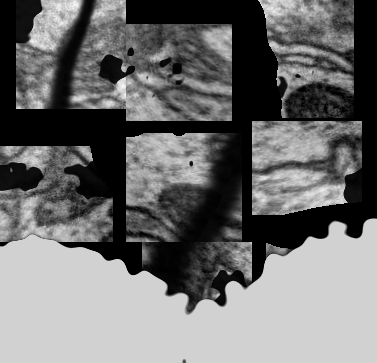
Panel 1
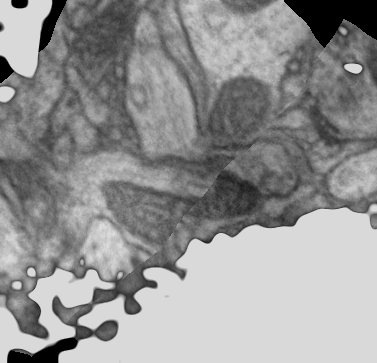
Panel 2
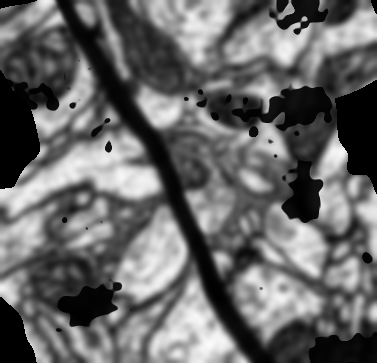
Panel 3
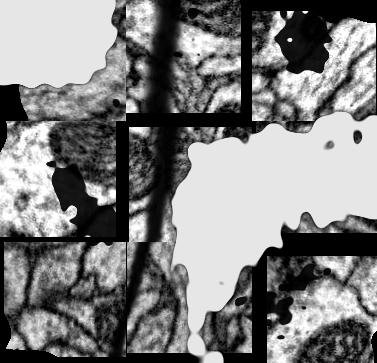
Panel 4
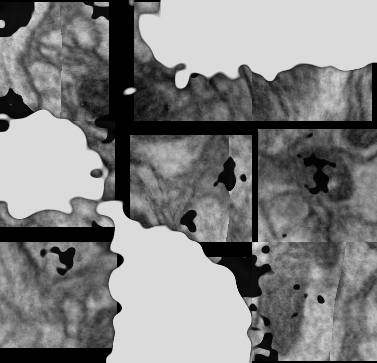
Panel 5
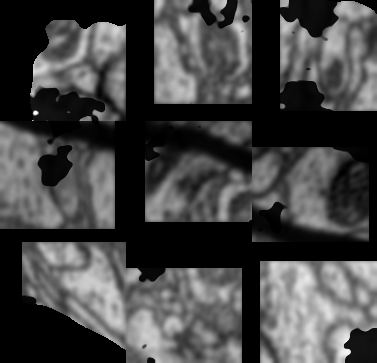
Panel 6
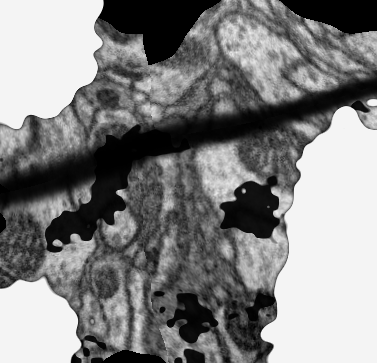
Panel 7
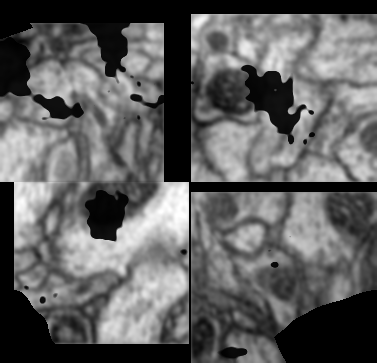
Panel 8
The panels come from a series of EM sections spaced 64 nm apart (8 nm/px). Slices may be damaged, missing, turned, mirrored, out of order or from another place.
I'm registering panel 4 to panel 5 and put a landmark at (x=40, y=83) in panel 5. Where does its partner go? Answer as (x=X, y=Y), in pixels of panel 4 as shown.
(x=164, y=333)

